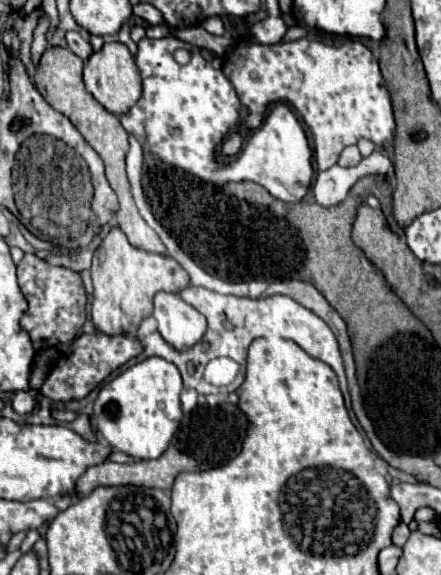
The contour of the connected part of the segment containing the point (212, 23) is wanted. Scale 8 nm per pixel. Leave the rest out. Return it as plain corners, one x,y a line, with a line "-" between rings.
221,17
207,18
202,22
202,26
209,32
215,35
223,35
225,32
224,23

